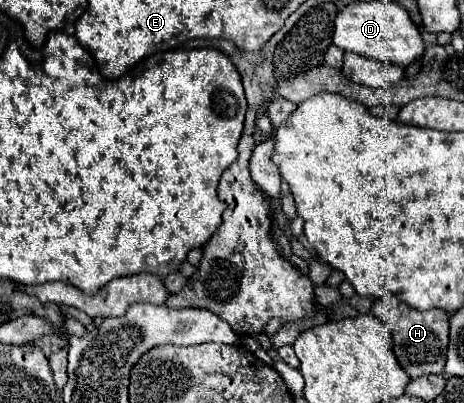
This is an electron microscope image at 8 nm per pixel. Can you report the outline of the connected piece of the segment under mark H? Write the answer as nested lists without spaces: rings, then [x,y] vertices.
[[[394,294],[378,298],[370,308],[374,316],[378,316],[384,326],[390,330],[392,336],[392,350],[400,362],[400,366],[408,372],[410,378],[428,376],[428,374],[442,374],[446,362],[446,346],[448,346],[448,314],[440,308],[430,310],[416,310],[406,302],[398,300]]]

